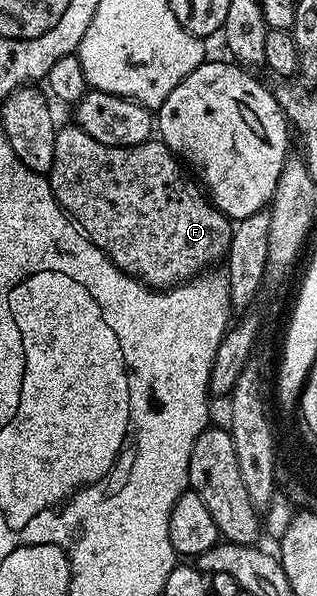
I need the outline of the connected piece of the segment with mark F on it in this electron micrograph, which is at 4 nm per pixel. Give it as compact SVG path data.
M75 124L69 126L62 125L55 136L55 156L53 163L48 172L49 187L53 190L53 195L57 197L57 202L61 205L62 210L81 227L93 243L98 246L107 255L113 263L124 272L137 278L140 282L154 288L168 288L179 286L182 282L189 281L190 278L197 277L198 274L208 271L212 262L220 263L225 254L229 251L231 236L233 235L234 223L218 206L213 205L212 201L203 193L202 187L196 181L189 182L189 178L184 174L182 163L176 154L172 154L165 143L160 140L150 140L143 144L134 146L108 146L99 144L99 140L91 140L87 132L83 132Z

